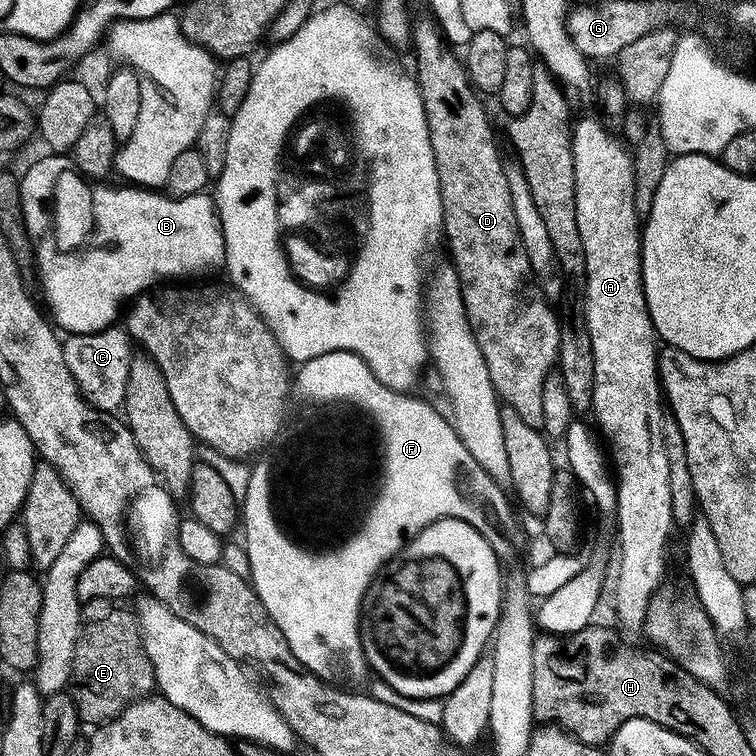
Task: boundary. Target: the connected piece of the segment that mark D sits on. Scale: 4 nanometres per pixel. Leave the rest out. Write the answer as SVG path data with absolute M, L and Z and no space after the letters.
M425 14L420 21L417 19L413 23L411 39L414 44L416 40L416 73L414 73L414 79L417 88L420 90L422 106L428 123L428 133L430 134L430 146L434 150L434 166L440 183L440 201L444 211L442 236L448 239L448 252L452 255L450 262L460 279L462 296L472 333L478 342L478 350L482 350L482 358L486 358L486 370L490 370L490 382L494 382L494 390L497 396L507 407L514 410L514 414L518 414L518 418L522 418L522 422L526 422L532 428L543 429L542 388L546 378L553 375L560 358L560 316L557 309L556 312L552 309L553 301L545 296L539 280L536 279L536 271L530 266L530 258L526 258L526 246L522 246L522 234L518 230L518 218L514 216L514 198L510 198L510 182L506 182L506 174L504 173L506 161L500 157L500 148L496 145L496 136L492 133L492 124L488 121L488 112L484 109L483 102L480 101L483 100L481 93L477 92L468 81L468 72L463 66L461 57L450 47L444 33L440 31L439 25L431 15Z

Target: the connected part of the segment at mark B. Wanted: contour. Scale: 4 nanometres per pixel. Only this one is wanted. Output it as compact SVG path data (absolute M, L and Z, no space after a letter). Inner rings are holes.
M64 154L40 157L44 164L33 159L24 176L22 172L22 210L28 232L32 235L32 245L36 248L36 264L40 268L40 280L44 283L44 296L48 299L47 311L54 320L56 315L55 323L61 329L64 327L65 333L100 332L111 328L119 316L121 319L125 305L140 293L157 287L161 282L179 281L176 280L179 276L204 276L215 268L225 267L224 231L211 195L173 198L168 194L159 196L152 192L156 190L144 186L107 188L107 183L100 182L93 187L87 179L80 184L81 180L72 180L72 176L56 176L56 180L60 180L60 188L56 188L56 200L52 200L52 188L48 188L48 192L40 192L36 184L44 184L44 180L52 184L52 172L60 172L60 168L64 168ZM52 208L72 212L72 224L68 224L68 228L60 228L60 244L64 244L60 252L52 252Z

